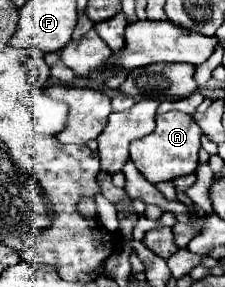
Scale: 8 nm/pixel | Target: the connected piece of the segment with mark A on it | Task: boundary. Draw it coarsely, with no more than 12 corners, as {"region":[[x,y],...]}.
{"region":[[182,111],[130,145],[150,183],[196,171],[202,129]]}

